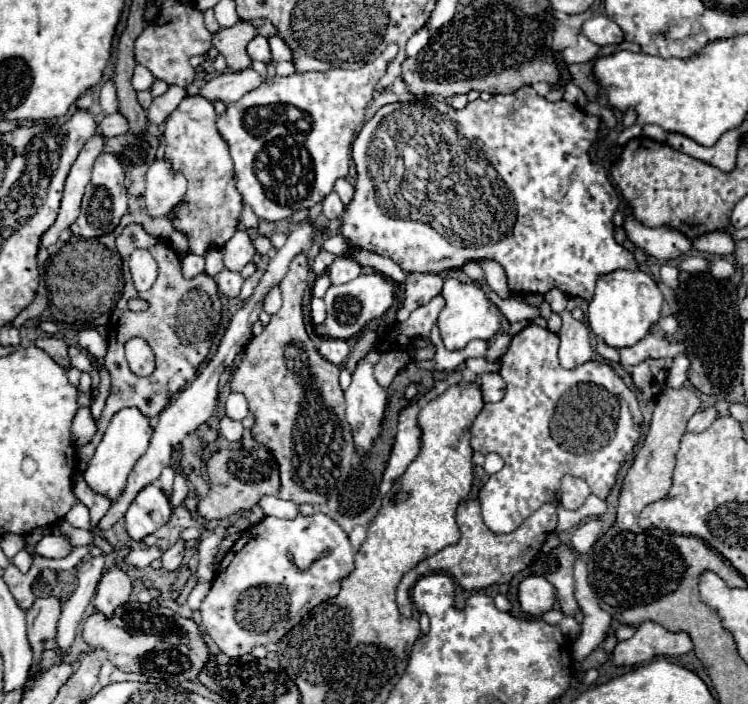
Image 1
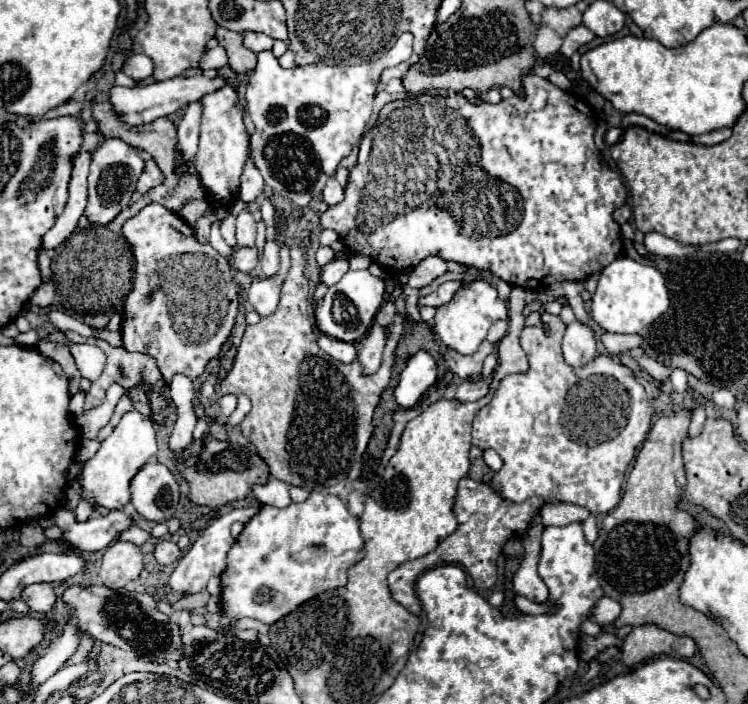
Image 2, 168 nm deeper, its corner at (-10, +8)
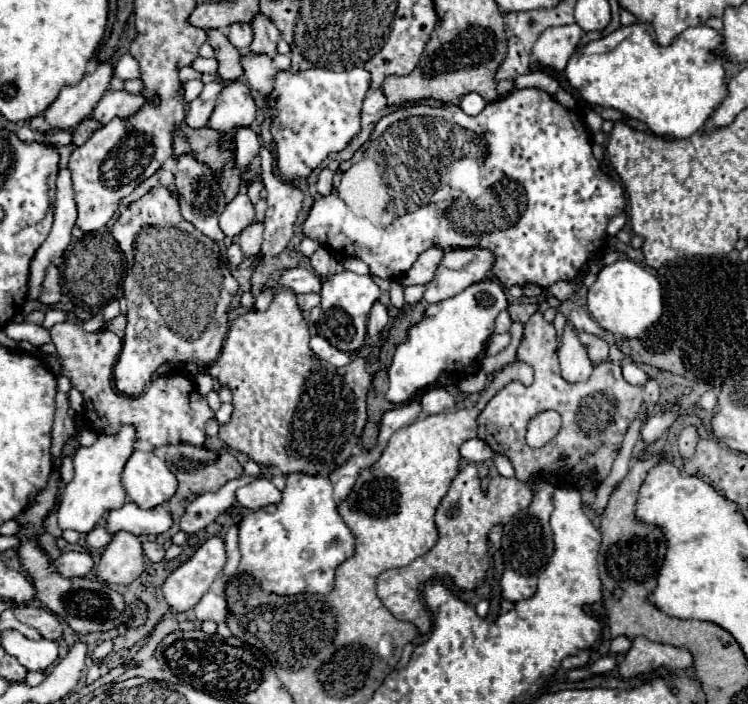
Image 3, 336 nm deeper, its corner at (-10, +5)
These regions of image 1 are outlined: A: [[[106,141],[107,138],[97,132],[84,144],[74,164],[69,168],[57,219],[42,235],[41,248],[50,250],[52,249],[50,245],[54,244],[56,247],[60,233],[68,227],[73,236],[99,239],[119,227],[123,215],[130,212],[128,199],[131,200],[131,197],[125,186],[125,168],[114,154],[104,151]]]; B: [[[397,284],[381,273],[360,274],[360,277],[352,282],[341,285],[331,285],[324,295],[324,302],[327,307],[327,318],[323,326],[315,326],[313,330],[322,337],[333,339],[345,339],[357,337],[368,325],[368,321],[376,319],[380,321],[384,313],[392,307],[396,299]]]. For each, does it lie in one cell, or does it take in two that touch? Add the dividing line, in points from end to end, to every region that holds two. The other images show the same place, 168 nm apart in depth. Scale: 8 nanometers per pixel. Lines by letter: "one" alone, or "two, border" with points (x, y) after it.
A: two, border (104, 152), (92, 165), (79, 211), (69, 228)
B: one

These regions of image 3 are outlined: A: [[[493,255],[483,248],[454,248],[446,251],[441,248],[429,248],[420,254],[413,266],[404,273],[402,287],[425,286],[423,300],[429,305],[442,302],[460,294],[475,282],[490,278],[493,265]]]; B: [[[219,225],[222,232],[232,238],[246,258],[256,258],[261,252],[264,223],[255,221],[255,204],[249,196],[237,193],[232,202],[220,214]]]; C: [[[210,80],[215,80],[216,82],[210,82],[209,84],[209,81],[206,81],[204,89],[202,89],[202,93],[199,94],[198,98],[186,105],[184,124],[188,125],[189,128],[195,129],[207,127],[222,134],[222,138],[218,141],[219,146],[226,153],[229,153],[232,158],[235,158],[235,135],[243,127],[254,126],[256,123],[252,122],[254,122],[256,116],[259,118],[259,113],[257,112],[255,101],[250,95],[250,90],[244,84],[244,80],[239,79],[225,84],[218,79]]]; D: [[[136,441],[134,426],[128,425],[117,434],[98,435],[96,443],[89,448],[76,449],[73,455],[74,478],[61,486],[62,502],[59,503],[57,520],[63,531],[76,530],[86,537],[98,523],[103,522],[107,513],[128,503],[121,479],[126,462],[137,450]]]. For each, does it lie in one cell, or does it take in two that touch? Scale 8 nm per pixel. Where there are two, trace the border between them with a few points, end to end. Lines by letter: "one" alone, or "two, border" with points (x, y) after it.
A: two, border (444, 251), (434, 270), (433, 277), (426, 286)
B: two, border (254, 222), (251, 222), (234, 240)
C: two, border (224, 84), (207, 120), (207, 126)
D: one

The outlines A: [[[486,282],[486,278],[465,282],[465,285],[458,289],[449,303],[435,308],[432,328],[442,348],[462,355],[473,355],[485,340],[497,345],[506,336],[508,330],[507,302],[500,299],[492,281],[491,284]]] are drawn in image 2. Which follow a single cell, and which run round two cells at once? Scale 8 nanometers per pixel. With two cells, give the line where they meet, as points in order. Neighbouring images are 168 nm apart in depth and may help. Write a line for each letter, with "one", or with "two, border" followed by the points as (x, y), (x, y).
A: two, border (505, 319), (501, 317), (487, 330), (487, 339)

